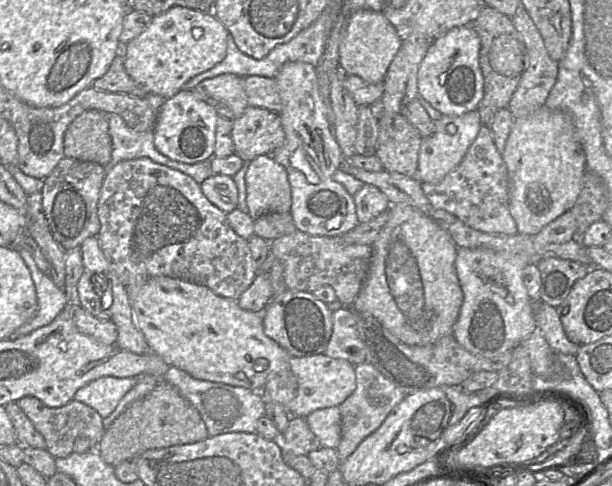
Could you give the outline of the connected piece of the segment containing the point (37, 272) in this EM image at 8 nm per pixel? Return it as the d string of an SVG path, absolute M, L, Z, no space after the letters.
M17 248L28 270L30 271L37 294L38 308L36 316L41 327L49 325L64 309L67 304L67 296L64 289L55 285L53 280L36 265L31 254L23 249Z

